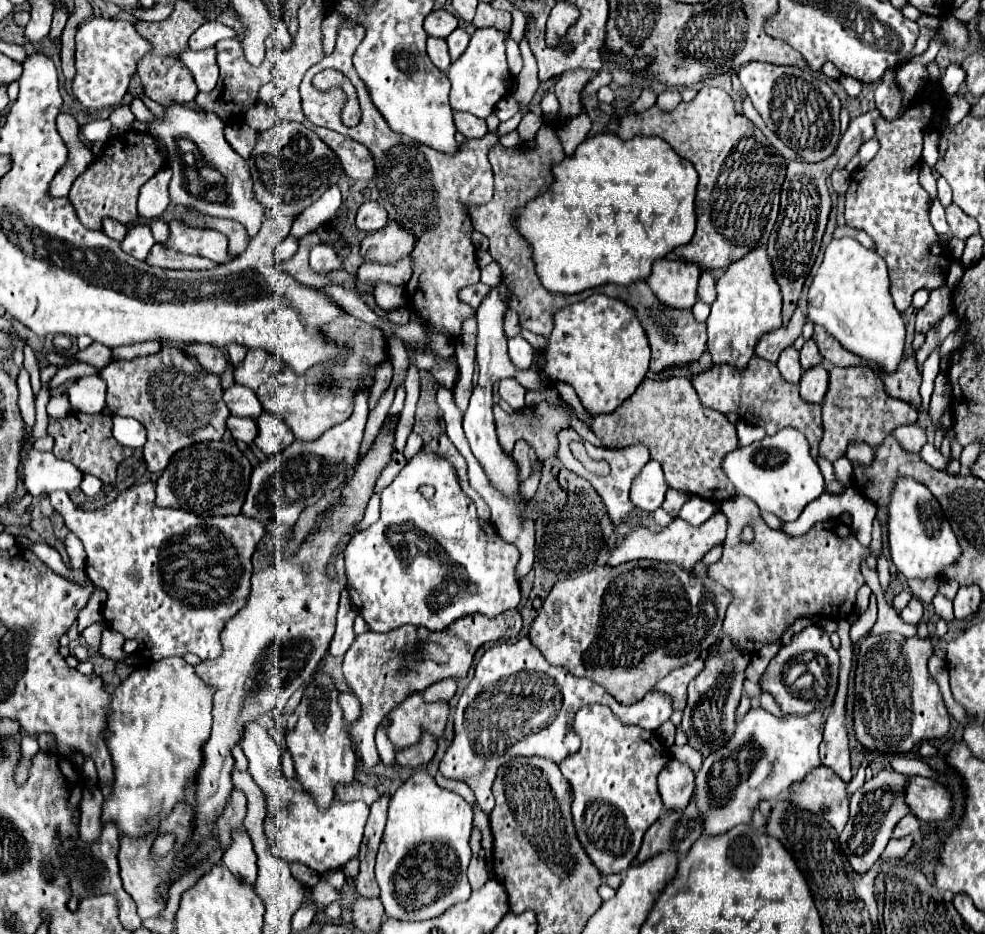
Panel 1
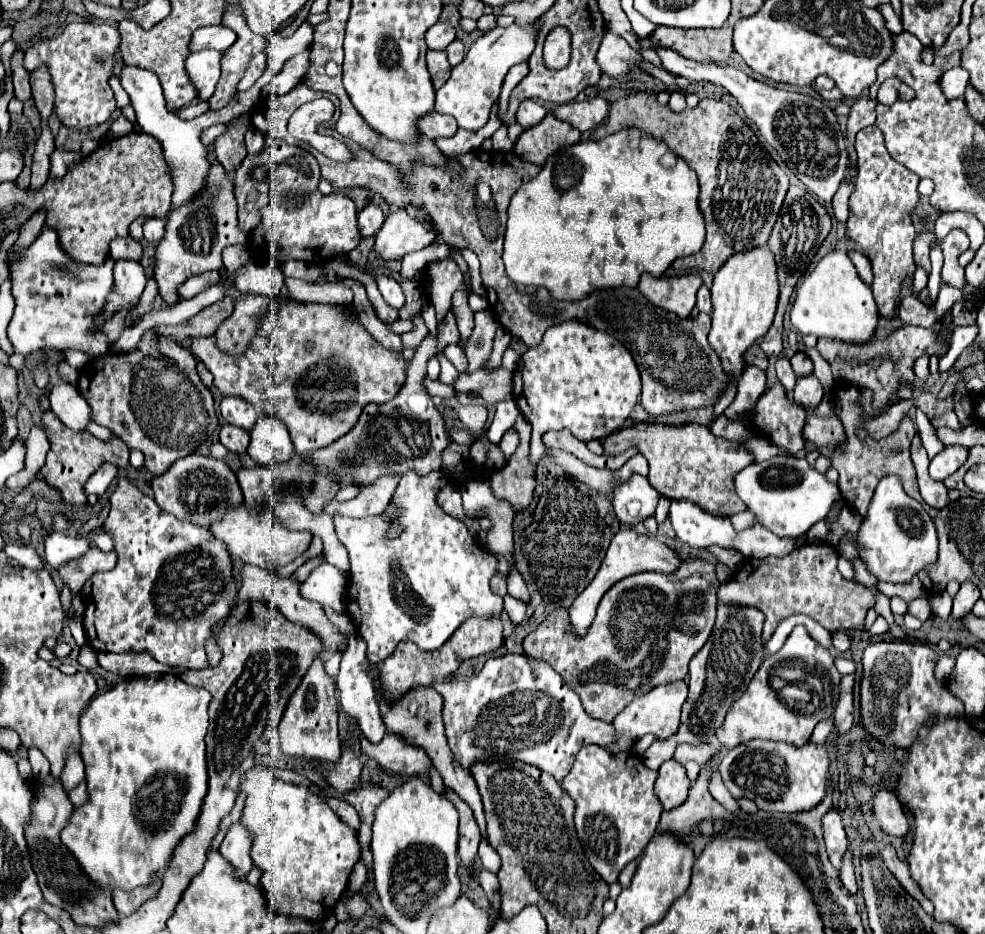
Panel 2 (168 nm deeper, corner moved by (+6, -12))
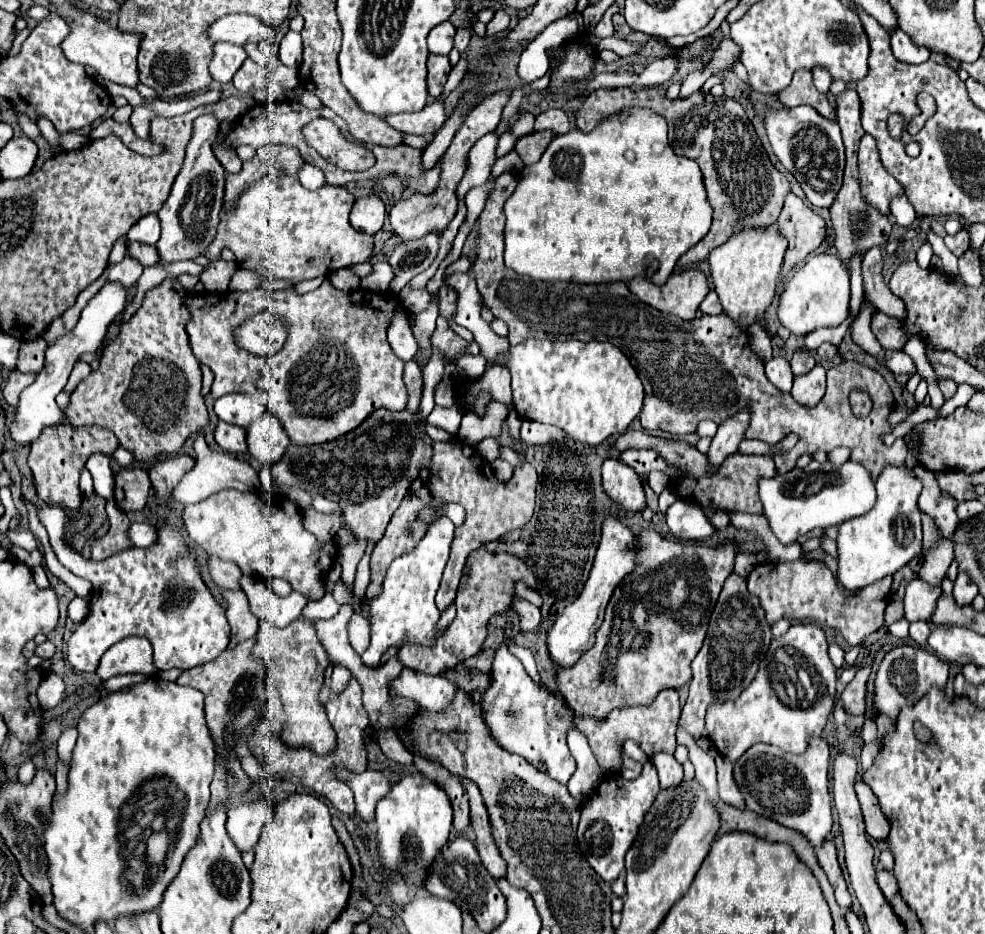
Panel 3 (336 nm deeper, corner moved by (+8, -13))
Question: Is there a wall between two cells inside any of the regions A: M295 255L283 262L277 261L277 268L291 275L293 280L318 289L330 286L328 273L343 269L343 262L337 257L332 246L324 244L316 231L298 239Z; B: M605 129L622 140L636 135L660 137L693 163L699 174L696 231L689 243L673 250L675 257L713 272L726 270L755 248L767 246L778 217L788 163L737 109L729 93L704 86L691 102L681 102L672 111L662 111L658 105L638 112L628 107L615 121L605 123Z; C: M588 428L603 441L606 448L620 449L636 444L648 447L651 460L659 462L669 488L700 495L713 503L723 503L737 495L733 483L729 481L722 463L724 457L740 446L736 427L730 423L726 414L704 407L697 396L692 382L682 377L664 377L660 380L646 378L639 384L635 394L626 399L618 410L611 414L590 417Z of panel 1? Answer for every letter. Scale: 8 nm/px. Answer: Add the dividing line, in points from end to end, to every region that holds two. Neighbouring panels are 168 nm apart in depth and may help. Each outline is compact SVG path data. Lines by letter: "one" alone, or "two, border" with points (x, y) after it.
A: two, border (323, 244), (316, 244), (309, 251), (308, 262), (310, 267), (317, 273), (326, 274)
B: one
C: one

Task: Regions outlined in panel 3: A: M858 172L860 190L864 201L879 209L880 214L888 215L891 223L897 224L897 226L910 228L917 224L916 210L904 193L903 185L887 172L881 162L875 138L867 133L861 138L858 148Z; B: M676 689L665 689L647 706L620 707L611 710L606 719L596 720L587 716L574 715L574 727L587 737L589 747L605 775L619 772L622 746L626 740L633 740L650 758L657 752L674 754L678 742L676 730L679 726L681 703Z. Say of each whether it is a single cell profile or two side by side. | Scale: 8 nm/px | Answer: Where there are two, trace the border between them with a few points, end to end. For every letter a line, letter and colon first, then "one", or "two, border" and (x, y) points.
A: two, border (904, 193), (896, 195), (890, 201), (888, 215)
B: one

